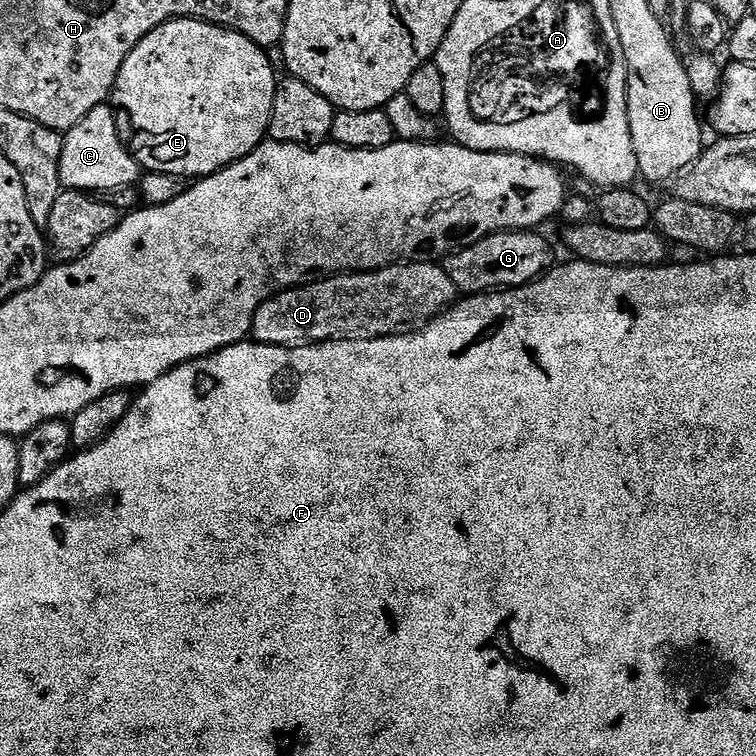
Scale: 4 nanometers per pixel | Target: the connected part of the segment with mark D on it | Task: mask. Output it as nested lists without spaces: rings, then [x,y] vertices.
[[[405,262],[373,272],[328,274],[301,287],[287,288],[262,302],[252,319],[250,336],[258,344],[285,346],[349,338],[373,340],[399,333],[405,326],[427,322],[448,311],[457,300],[450,274],[436,262]]]

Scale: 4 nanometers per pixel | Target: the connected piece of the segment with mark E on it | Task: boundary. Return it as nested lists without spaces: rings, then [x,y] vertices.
[[[185,18],[182,20],[171,20],[162,26],[158,26],[122,62],[122,70],[118,70],[118,78],[112,87],[110,97],[111,103],[115,105],[121,113],[128,115],[128,120],[132,123],[132,128],[136,133],[130,136],[130,151],[140,164],[144,172],[157,172],[158,174],[170,174],[177,178],[192,176],[191,178],[203,178],[213,176],[215,172],[221,172],[231,164],[236,164],[242,158],[246,158],[260,144],[265,143],[268,136],[268,127],[272,117],[272,107],[274,106],[274,94],[278,83],[278,75],[272,69],[272,64],[268,61],[269,53],[260,48],[250,38],[246,38],[240,32],[234,32],[230,28],[221,28],[218,24],[208,24],[205,20],[193,20]]]

